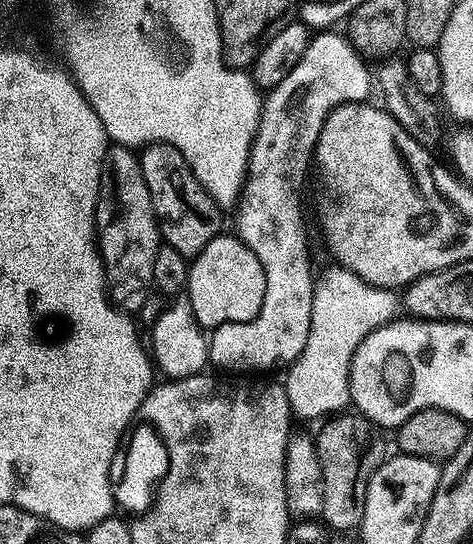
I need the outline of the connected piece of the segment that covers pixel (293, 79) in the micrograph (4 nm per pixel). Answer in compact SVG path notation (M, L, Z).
M330 30L328 32L316 33L310 39L307 50L303 54L303 58L299 58L299 62L291 70L291 74L287 74L287 78L283 78L283 82L279 82L279 86L268 89L267 95L264 97L261 105L261 117L257 123L257 132L253 135L253 144L249 148L249 166L245 173L245 181L241 185L239 199L235 205L235 213L237 212L237 229L235 235L237 239L243 241L251 250L251 254L255 254L255 258L259 258L259 262L263 266L263 274L265 275L265 293L263 294L263 306L259 306L259 314L255 314L255 318L251 318L242 324L231 324L223 328L219 328L208 333L208 363L217 368L222 368L222 373L233 374L229 372L265 372L268 368L281 368L294 364L299 358L299 354L303 354L303 346L307 346L307 334L311 330L311 302L313 301L313 285L315 283L315 272L309 269L309 240L305 237L305 220L301 217L301 187L305 184L305 175L310 175L311 165L315 160L315 149L317 139L323 130L325 120L329 114L336 110L340 104L360 104L368 101L369 88L371 92L371 68L368 68L366 61L361 54L356 52L344 35L340 36L340 31Z

